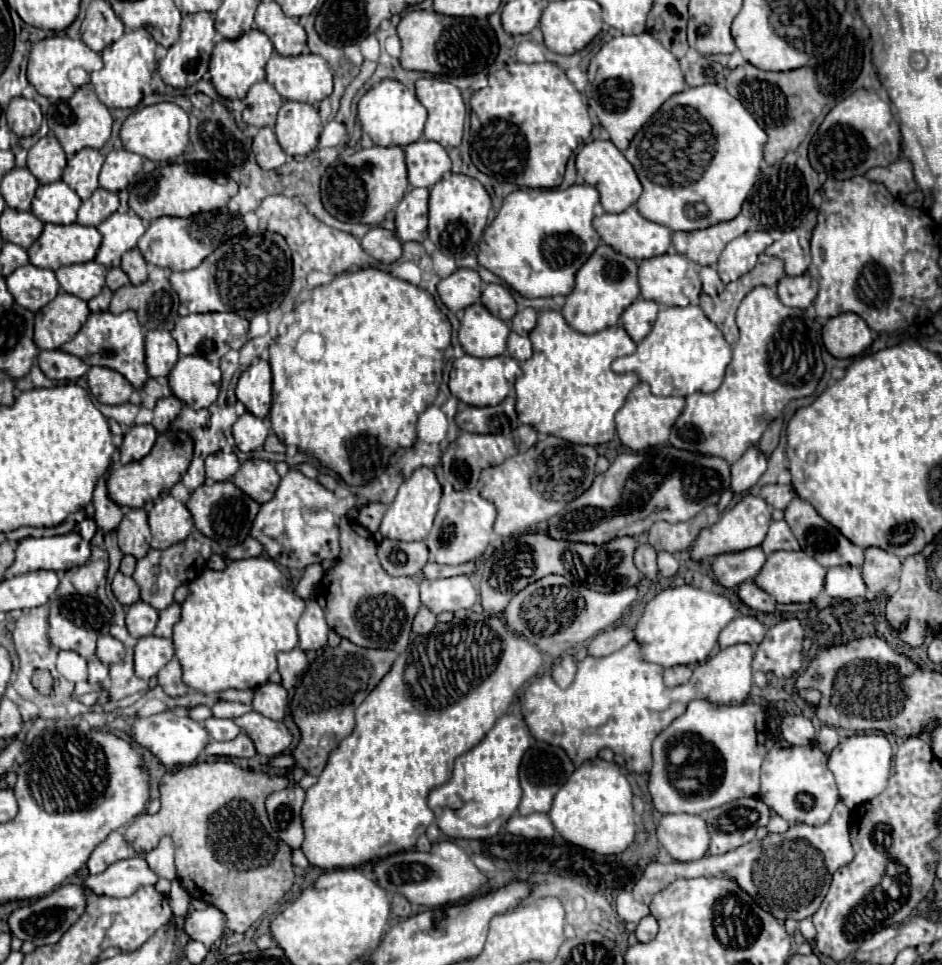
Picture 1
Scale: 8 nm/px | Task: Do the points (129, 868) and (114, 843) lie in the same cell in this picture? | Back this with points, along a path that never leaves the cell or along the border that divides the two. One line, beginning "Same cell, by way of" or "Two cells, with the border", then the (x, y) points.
Two cells, with the border (87, 875), (100, 874), (101, 872), (104, 872), (111, 864), (114, 864), (119, 860), (124, 860), (125, 858), (130, 858), (133, 854)

